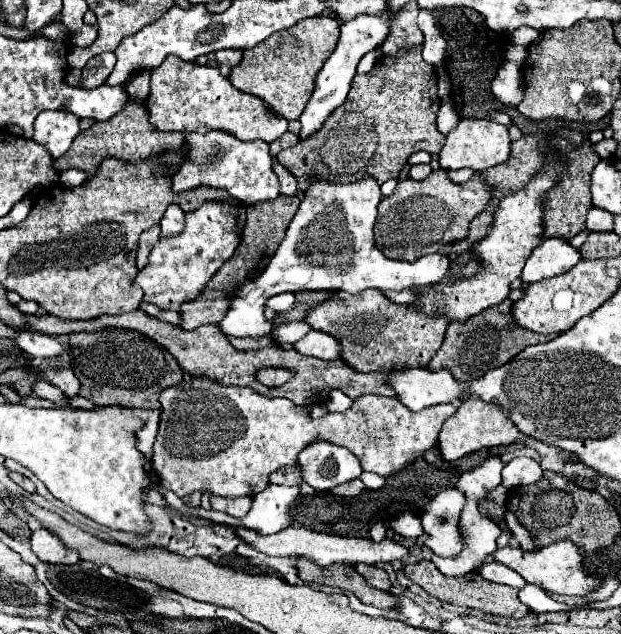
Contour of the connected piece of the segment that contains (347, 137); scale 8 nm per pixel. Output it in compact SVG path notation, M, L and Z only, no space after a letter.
M421 46L413 50L401 50L395 58L381 58L371 72L357 74L351 84L351 92L347 100L331 112L325 124L309 138L299 140L295 146L277 154L277 160L295 176L297 192L305 192L313 180L329 180L329 182L357 182L365 176L373 176L377 184L383 184L389 178L399 178L407 158L419 150L429 154L439 154L445 144L445 136L437 130L435 118L441 100L437 96L437 74L433 66L425 64L421 58Z

